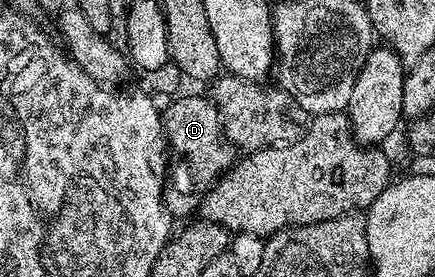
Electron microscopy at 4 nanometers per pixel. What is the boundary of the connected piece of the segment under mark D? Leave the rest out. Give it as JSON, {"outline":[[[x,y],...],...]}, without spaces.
{"outline":[[[187,94],[184,98],[176,97],[168,101],[165,109],[162,111],[163,128],[167,135],[167,144],[169,147],[169,165],[165,175],[165,185],[163,188],[163,202],[167,206],[168,212],[176,219],[190,219],[191,213],[198,211],[203,205],[203,197],[208,190],[235,165],[237,161],[236,147],[232,146],[231,141],[225,136],[223,131],[223,121],[219,115],[219,109],[216,108],[210,97],[199,94]]]}

